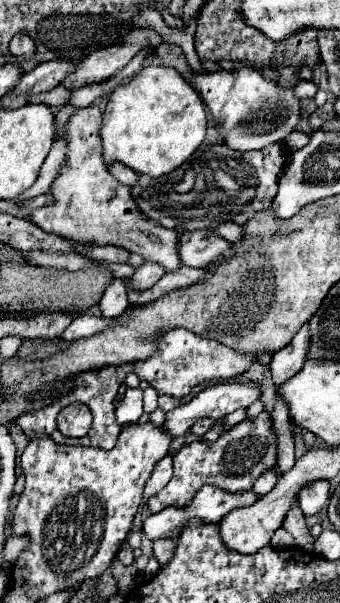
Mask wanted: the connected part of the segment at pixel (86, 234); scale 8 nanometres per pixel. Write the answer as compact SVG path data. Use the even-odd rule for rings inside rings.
M87 106L71 116L67 126L69 136L69 152L67 164L59 170L51 194L55 202L37 210L31 220L47 232L61 234L79 242L95 242L99 246L121 246L135 254L141 254L145 260L155 260L167 272L181 268L179 258L179 234L175 230L167 230L159 224L151 224L141 218L137 204L131 198L131 188L117 182L117 178L109 172L103 160L103 144L99 136L101 128L101 110L97 106Z

